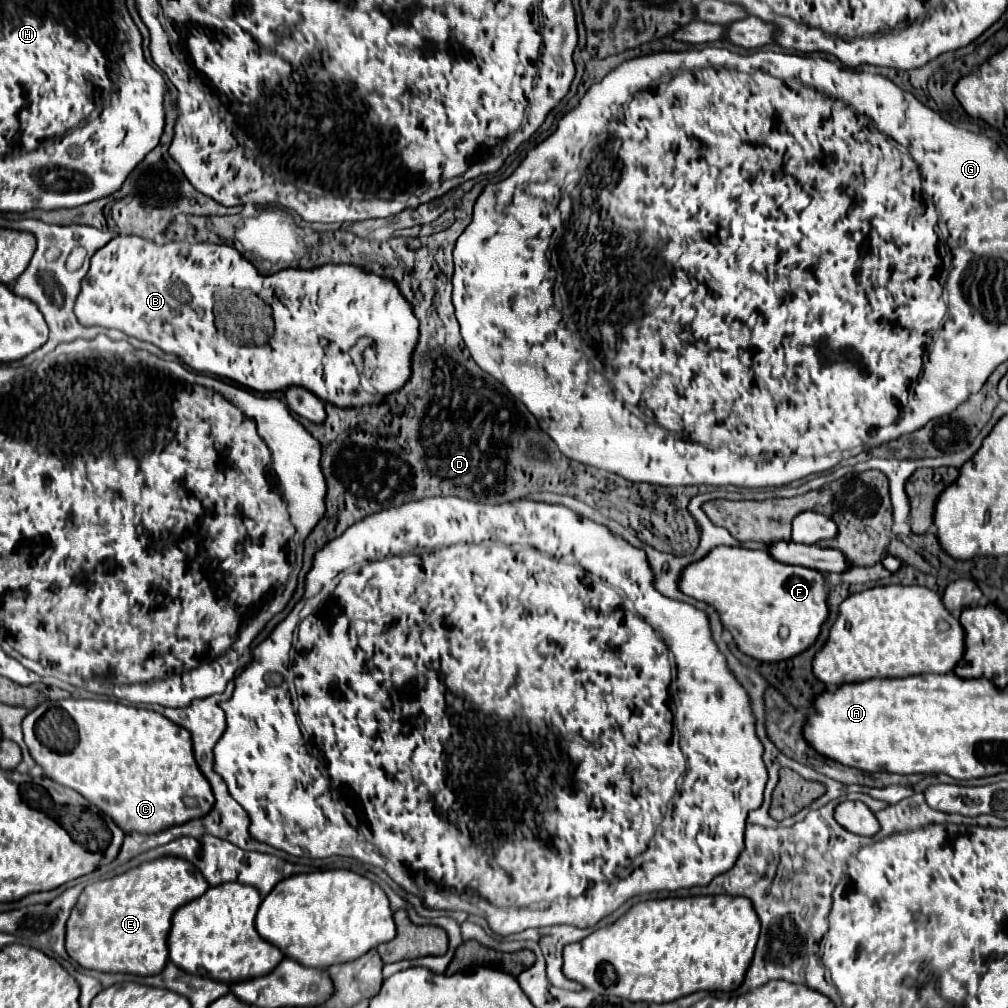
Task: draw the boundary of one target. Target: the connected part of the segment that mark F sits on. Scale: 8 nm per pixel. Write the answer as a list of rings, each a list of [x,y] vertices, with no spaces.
[[[729,546],[713,548],[707,558],[691,562],[689,566],[685,566],[685,570],[681,570],[681,582],[677,586],[683,594],[713,606],[723,628],[731,632],[737,648],[759,662],[779,662],[797,656],[815,642],[815,638],[819,636],[819,628],[827,618],[827,592],[823,588],[821,572],[805,566],[777,562],[763,550]]]

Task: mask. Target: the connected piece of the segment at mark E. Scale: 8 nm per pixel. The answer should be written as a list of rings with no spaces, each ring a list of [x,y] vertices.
[[[161,856],[115,878],[93,882],[85,886],[67,920],[67,952],[83,968],[153,976],[169,960],[167,934],[175,910],[207,890],[209,884],[201,872],[177,856]]]

